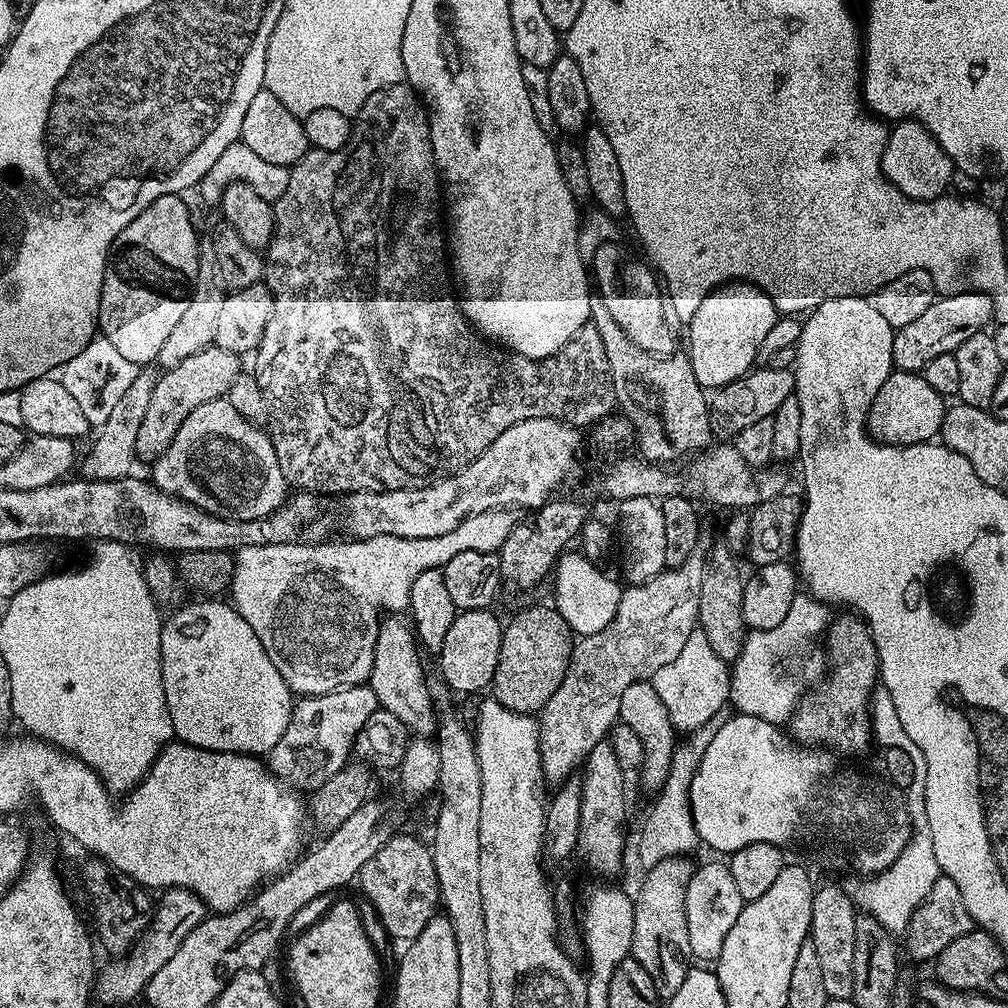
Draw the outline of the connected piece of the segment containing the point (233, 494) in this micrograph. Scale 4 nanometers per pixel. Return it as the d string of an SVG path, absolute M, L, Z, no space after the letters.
M226 398L198 406L182 422L166 454L151 465L151 483L166 494L215 516L230 520L268 516L285 503L290 485L278 466L271 435L260 427L259 423L238 414Z

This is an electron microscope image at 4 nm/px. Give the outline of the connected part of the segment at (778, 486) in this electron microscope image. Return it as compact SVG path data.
M717 443L701 451L693 460L696 461L693 462L692 469L688 472L689 490L687 491L693 497L701 496L702 499L717 504L718 507L724 508L723 510L751 510L762 500L785 495L787 488L784 487L788 484L788 476L780 469L783 467L755 468L748 464L746 458L742 458L742 454L738 454L738 450L731 443Z

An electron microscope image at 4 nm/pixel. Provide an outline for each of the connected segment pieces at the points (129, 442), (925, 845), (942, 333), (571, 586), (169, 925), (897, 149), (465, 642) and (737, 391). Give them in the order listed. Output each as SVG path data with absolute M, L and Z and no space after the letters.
M140 370L130 390L119 399L110 418L107 419L100 437L92 444L88 457L81 466L79 475L86 480L121 480L124 476L133 475L132 464L137 463L136 443L138 442L138 430L142 427L142 418L150 406L152 391L156 385L157 373L152 370Z
M883 686L877 687L873 692L870 715L872 717L873 739L875 743L878 746L880 744L880 747L883 749L896 748L907 750L911 761L914 762L913 784L910 785L906 791L906 797L908 797L908 800L906 799L906 811L908 820L911 822L911 838L908 840L907 846L903 848L902 854L898 854L898 858L894 858L894 862L890 867L876 873L874 878L864 882L864 885L862 885L857 892L854 892L854 903L857 909L863 910L867 915L873 916L886 931L893 934L902 934L908 929L912 911L914 911L923 900L927 900L928 897L932 895L934 882L942 875L940 867L938 866L938 858L934 858L933 840L930 838L930 824L929 819L926 818L926 798L924 790L926 786L926 758L920 760L922 750L913 747L910 736L906 733L906 730L903 730L902 722L898 719L898 710L895 709L894 702L891 701L889 691Z
M957 290L941 295L916 321L895 329L892 363L902 372L923 373L926 362L941 354L955 353L966 338L974 338L974 334L985 331L993 323L995 314L992 299L985 292Z
M579 550L565 551L554 565L554 578L556 576L556 601L554 601L554 607L558 614L562 614L562 617L577 637L598 634L598 630L606 630L606 626L610 626L610 622L618 610L622 591L621 585L616 585L610 577L603 576L596 568L599 567Z
M169 888L161 896L163 898L161 902L159 900L153 913L152 927L141 935L141 938L125 956L121 957L121 960L111 961L110 963L112 964L108 965L101 975L100 973L97 975L94 984L94 994L100 1001L106 1004L122 1004L132 1001L139 993L141 995L147 989L150 978L177 953L178 946L182 944L182 940L208 914L208 908L204 901L187 888Z
M897 120L891 125L880 168L899 192L912 200L936 200L951 187L955 164L941 144L917 120Z
M486 608L457 611L450 631L446 633L442 650L438 653L440 676L456 692L480 692L491 685L504 632L502 620L500 622L494 613Z
M756 366L753 372L745 371L734 382L715 389L708 401L710 426L716 438L735 438L739 432L746 430L750 422L769 419L786 402L788 396L796 391L796 373L792 368L774 368Z

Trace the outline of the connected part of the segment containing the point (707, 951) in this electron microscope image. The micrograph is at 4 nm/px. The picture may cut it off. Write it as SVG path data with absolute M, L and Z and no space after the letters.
M727 863L704 864L693 871L686 886L686 931L690 933L690 950L693 957L700 962L715 962L722 954L722 942L726 934L738 922L745 906L742 894L734 886Z

